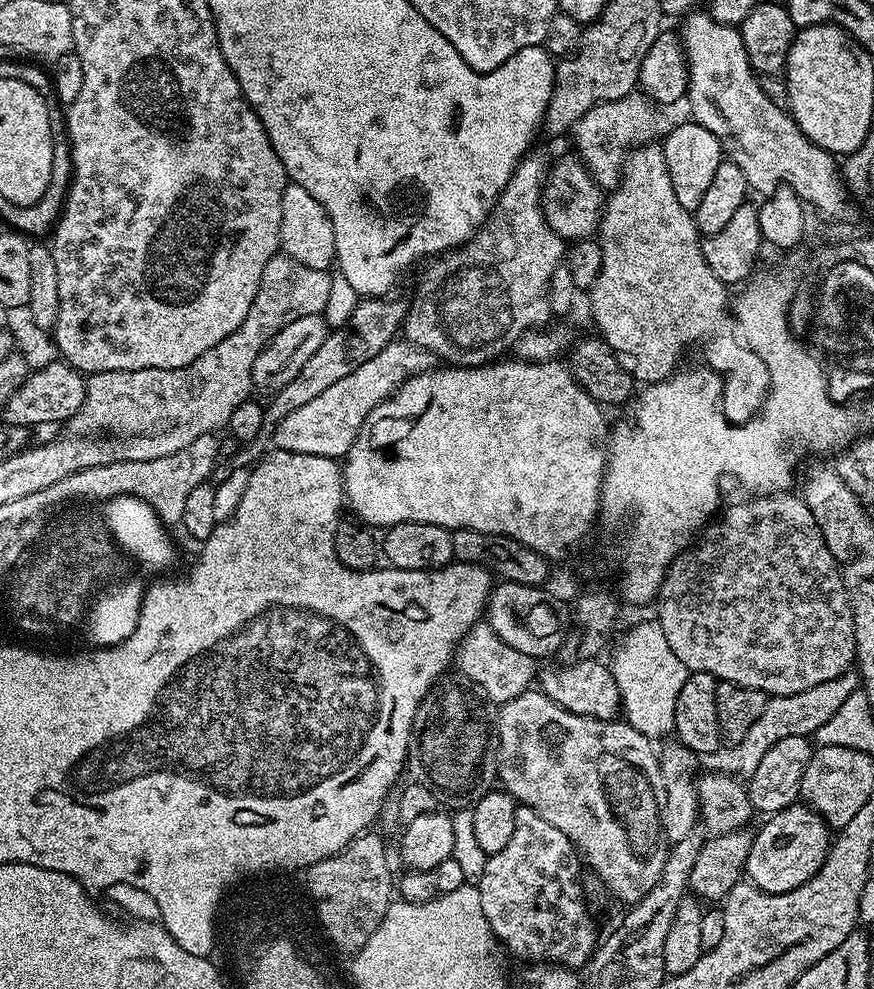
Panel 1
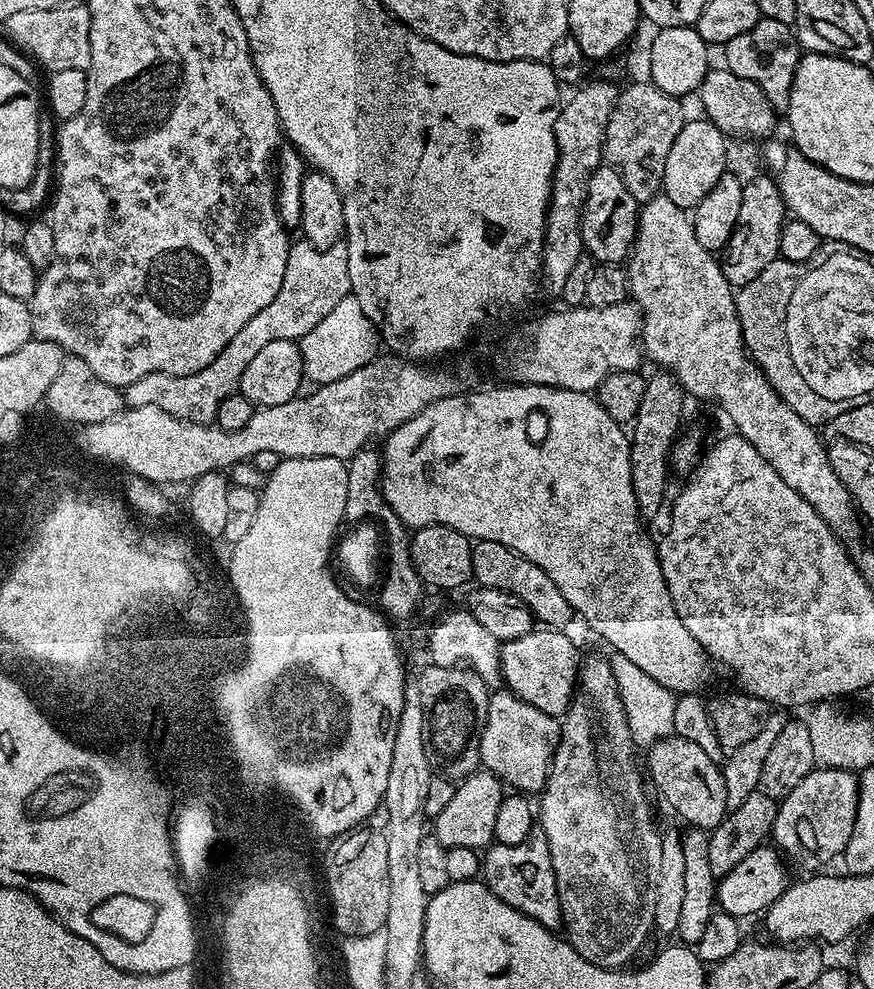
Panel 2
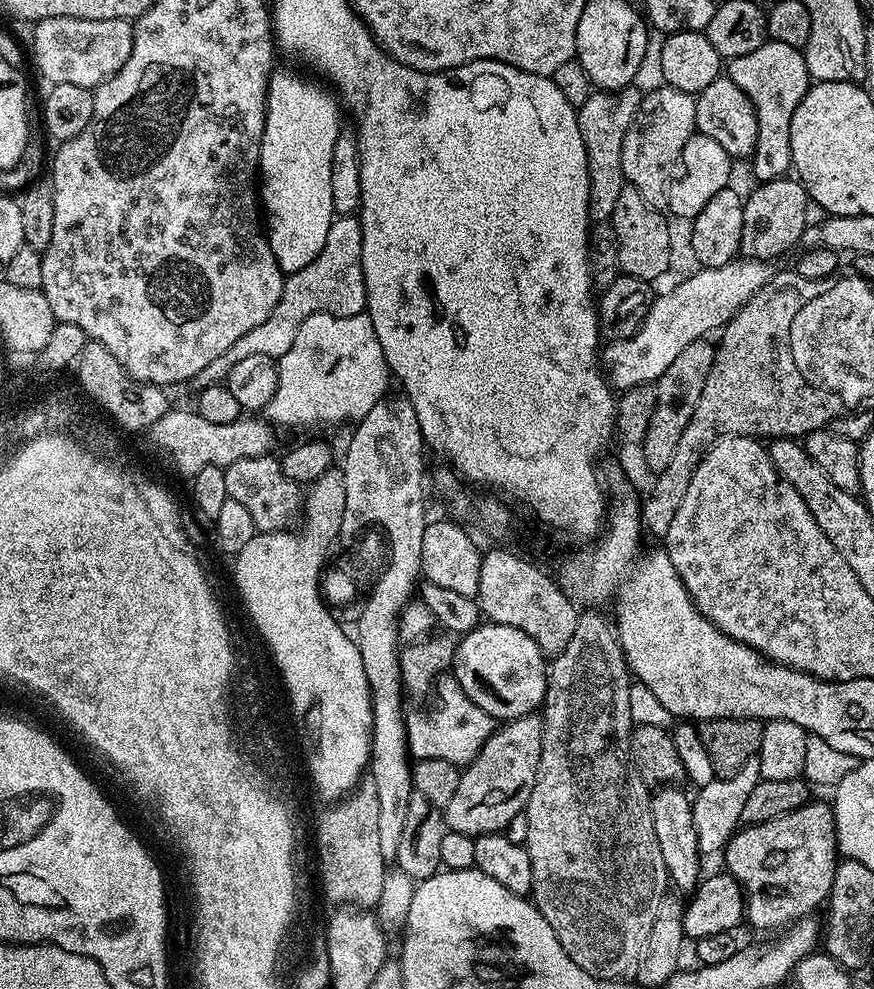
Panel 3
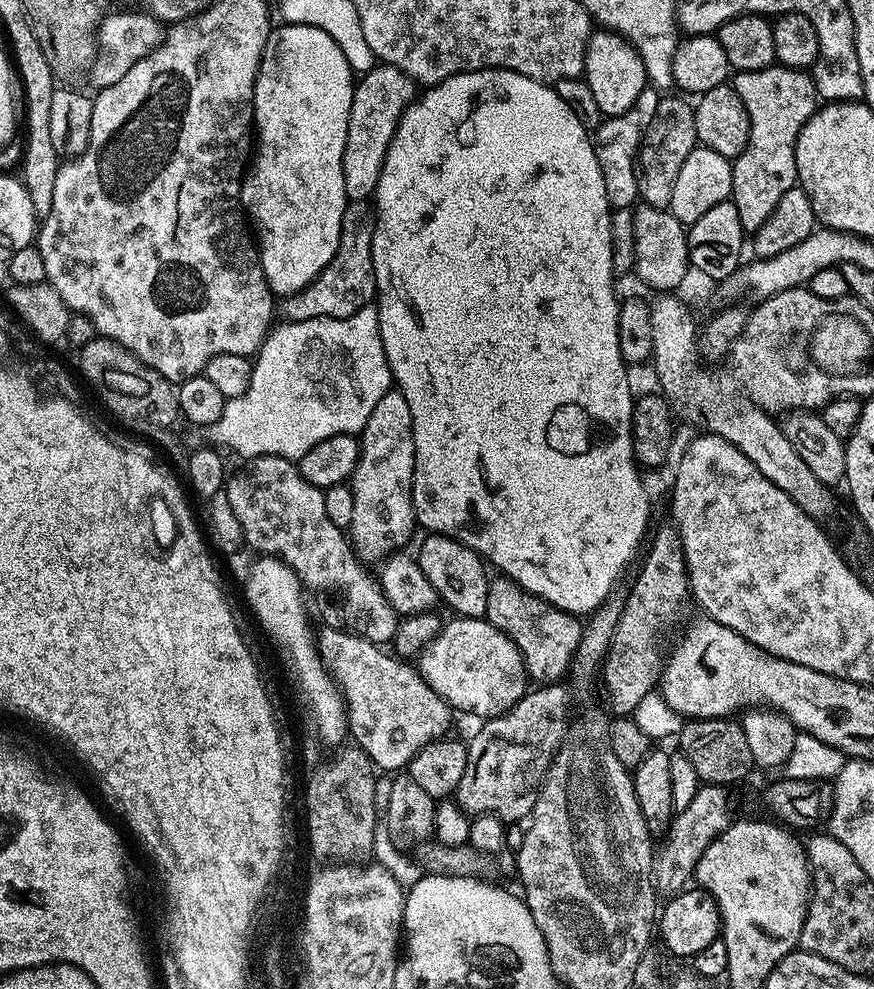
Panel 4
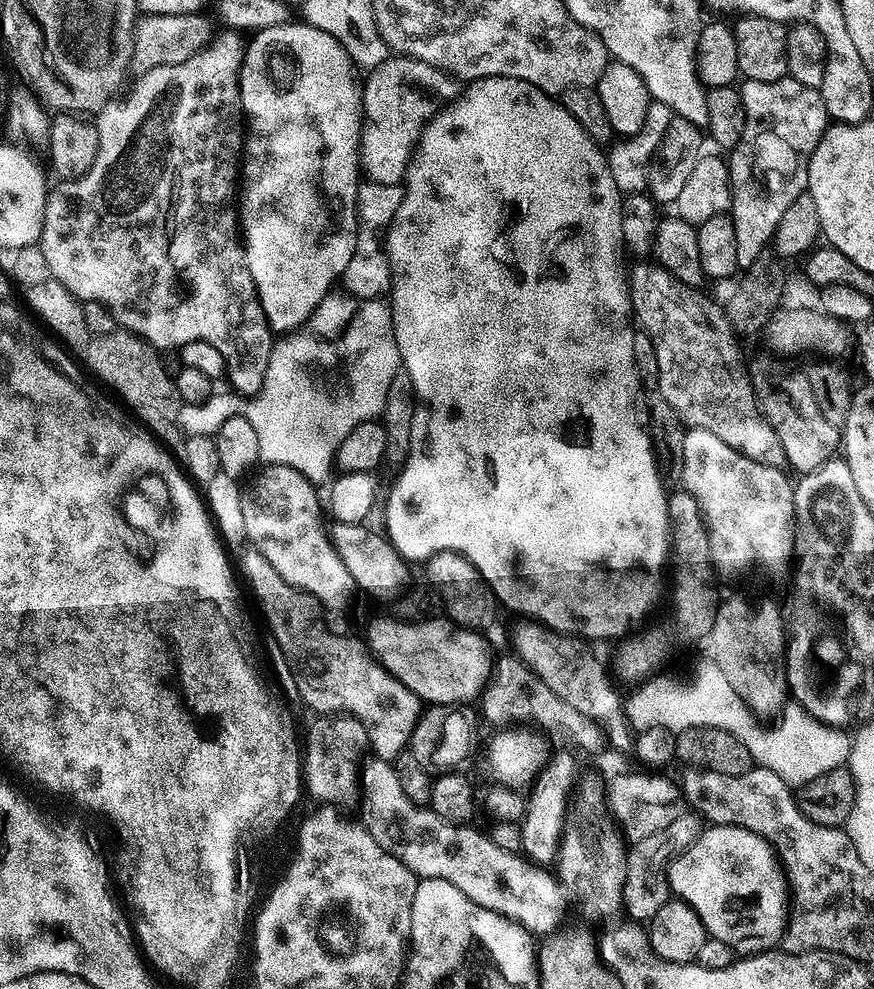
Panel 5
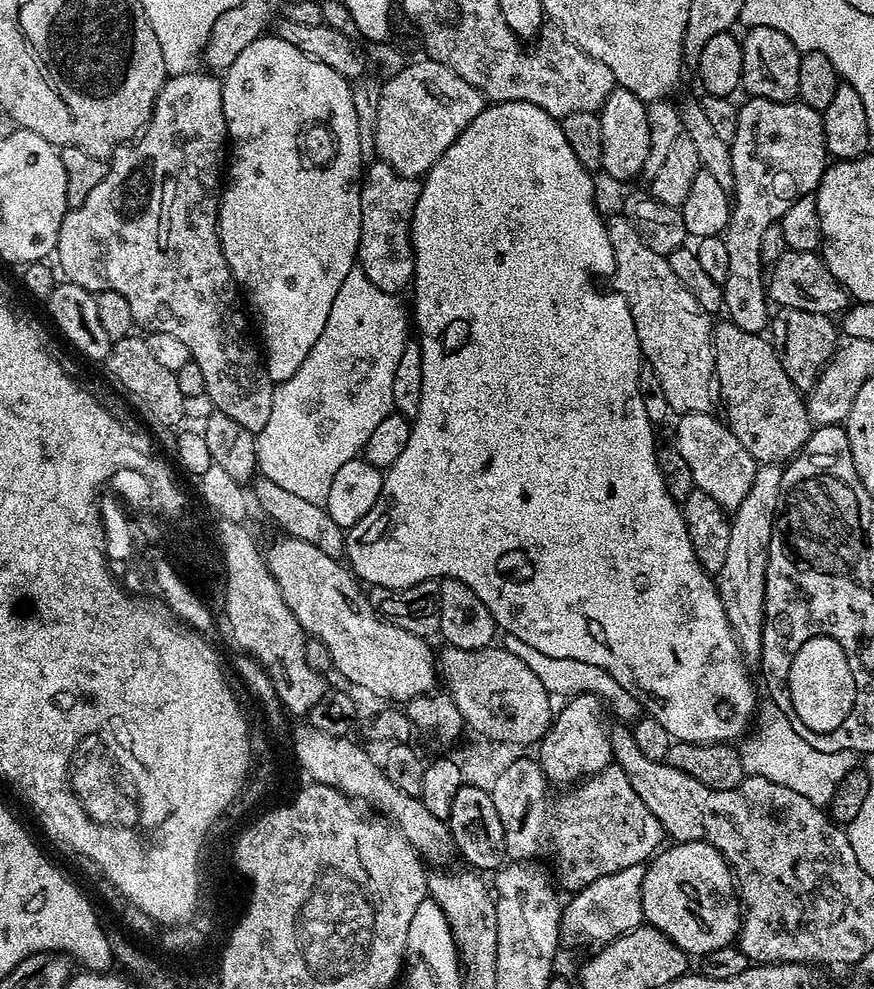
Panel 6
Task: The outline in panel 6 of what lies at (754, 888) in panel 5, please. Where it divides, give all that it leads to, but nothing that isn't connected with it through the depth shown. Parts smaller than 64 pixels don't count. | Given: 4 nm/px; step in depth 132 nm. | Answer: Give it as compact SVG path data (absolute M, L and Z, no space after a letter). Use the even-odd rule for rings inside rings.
M685 840L671 846L653 855L645 867L644 920L689 954L703 954L733 943L740 934L742 905L728 861L704 840Z

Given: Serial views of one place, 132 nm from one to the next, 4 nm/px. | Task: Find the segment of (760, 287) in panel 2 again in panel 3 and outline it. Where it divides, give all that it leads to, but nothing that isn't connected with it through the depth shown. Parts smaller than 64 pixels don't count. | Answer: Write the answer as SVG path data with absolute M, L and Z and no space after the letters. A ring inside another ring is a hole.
M794 270L777 271L771 282L762 286L762 290L758 290L758 294L743 304L738 314L734 314L734 318L730 318L730 322L724 325L719 333L720 342L715 345L715 359L720 365L710 370L694 414L682 431L682 438L675 447L671 461L664 470L655 473L655 480L643 497L640 516L643 531L647 535L649 532L657 538L667 536L670 525L674 522L674 514L678 514L678 506L682 506L682 498L690 486L690 478L694 478L694 470L698 470L702 458L719 440L724 440L727 436L803 438L810 432L827 429L845 411L846 405L841 396L823 392L802 378L798 366L794 366L790 350L790 326L794 323L794 314L798 314L798 310L802 310L802 306L806 306L806 302L810 302L810 298L817 296L825 286L825 281L802 278Z

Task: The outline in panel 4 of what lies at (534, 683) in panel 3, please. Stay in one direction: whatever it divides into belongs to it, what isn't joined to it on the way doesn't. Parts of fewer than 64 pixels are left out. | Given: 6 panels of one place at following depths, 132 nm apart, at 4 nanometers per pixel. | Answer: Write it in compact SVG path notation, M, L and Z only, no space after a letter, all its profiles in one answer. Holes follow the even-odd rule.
M452 618L449 624L447 621L441 627L432 643L419 653L418 659L418 671L424 681L457 713L473 712L479 718L501 716L513 708L530 688L528 671L518 646L514 646L512 639L499 632L487 618Z

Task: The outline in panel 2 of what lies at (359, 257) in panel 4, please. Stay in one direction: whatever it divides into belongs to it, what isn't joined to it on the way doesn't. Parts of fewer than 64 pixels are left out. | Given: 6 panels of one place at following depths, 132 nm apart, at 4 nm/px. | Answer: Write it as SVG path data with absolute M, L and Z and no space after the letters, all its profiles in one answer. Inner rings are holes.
M307 242L299 243L289 247L286 258L288 274L278 294L274 294L274 302L258 310L258 314L254 314L254 318L250 318L250 322L246 322L246 326L242 326L242 330L230 338L228 345L208 366L189 376L143 376L138 382L123 389L125 401L133 408L156 406L158 410L186 423L212 424L220 403L237 395L246 366L250 366L254 354L258 354L262 346L275 340L299 342L307 332L314 330L314 326L318 326L322 318L326 318L326 314L330 314L330 310L334 310L334 306L338 306L338 302L342 302L342 298L350 294L348 259L343 242L332 244L329 248L316 248Z

